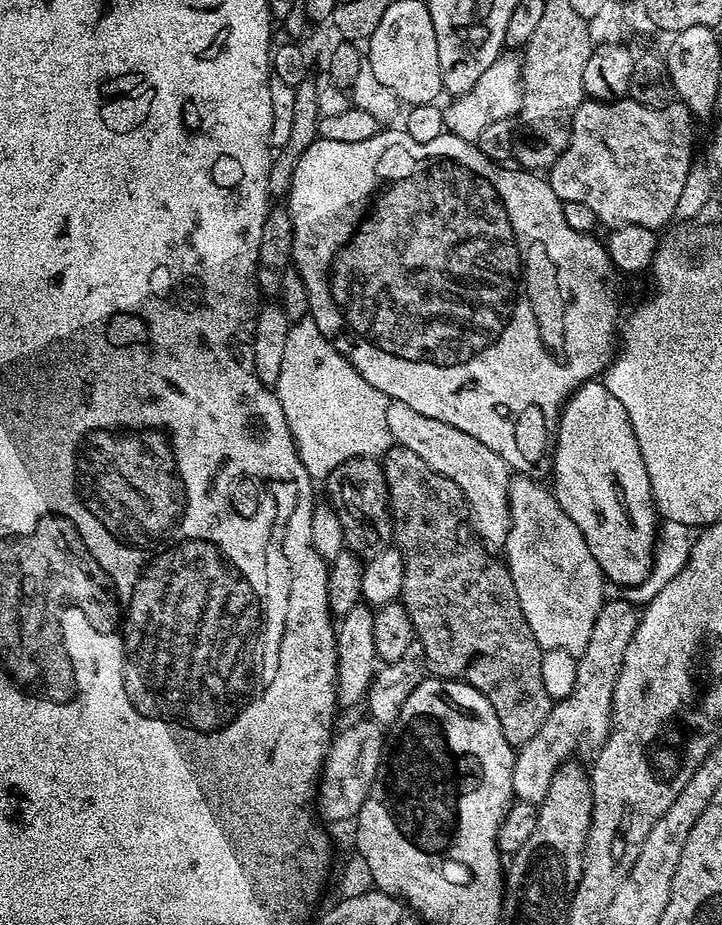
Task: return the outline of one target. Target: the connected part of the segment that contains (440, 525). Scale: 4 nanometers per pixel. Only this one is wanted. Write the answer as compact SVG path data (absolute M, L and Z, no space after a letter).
M397 443L384 453L382 463L388 483L394 544L404 559L400 600L412 619L427 671L441 680L460 680L474 686L474 690L481 692L490 706L494 706L494 714L498 714L506 742L513 746L530 742L538 730L542 730L542 722L546 722L554 701L542 682L545 650L535 641L534 633L526 622L507 564L503 559L495 560L492 557L495 555L477 536L466 498L450 478L426 466L414 450L406 450L406 446Z

